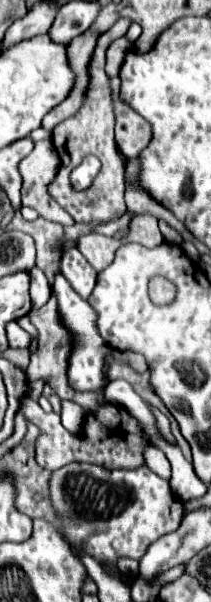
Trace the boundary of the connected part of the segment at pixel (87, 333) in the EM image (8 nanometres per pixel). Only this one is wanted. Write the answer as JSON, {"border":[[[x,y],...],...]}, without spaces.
{"border":[[[56,271],[56,279],[54,279],[54,291],[58,295],[58,305],[60,305],[60,315],[62,321],[66,323],[66,327],[70,327],[70,331],[74,331],[76,343],[74,343],[74,351],[70,355],[70,367],[68,367],[68,379],[70,385],[74,389],[82,389],[82,391],[100,391],[104,387],[104,375],[102,375],[102,363],[106,353],[110,351],[110,347],[106,347],[104,339],[96,333],[94,327],[94,309],[90,307],[90,303],[86,299],[82,299],[66,281],[66,277]]]}

